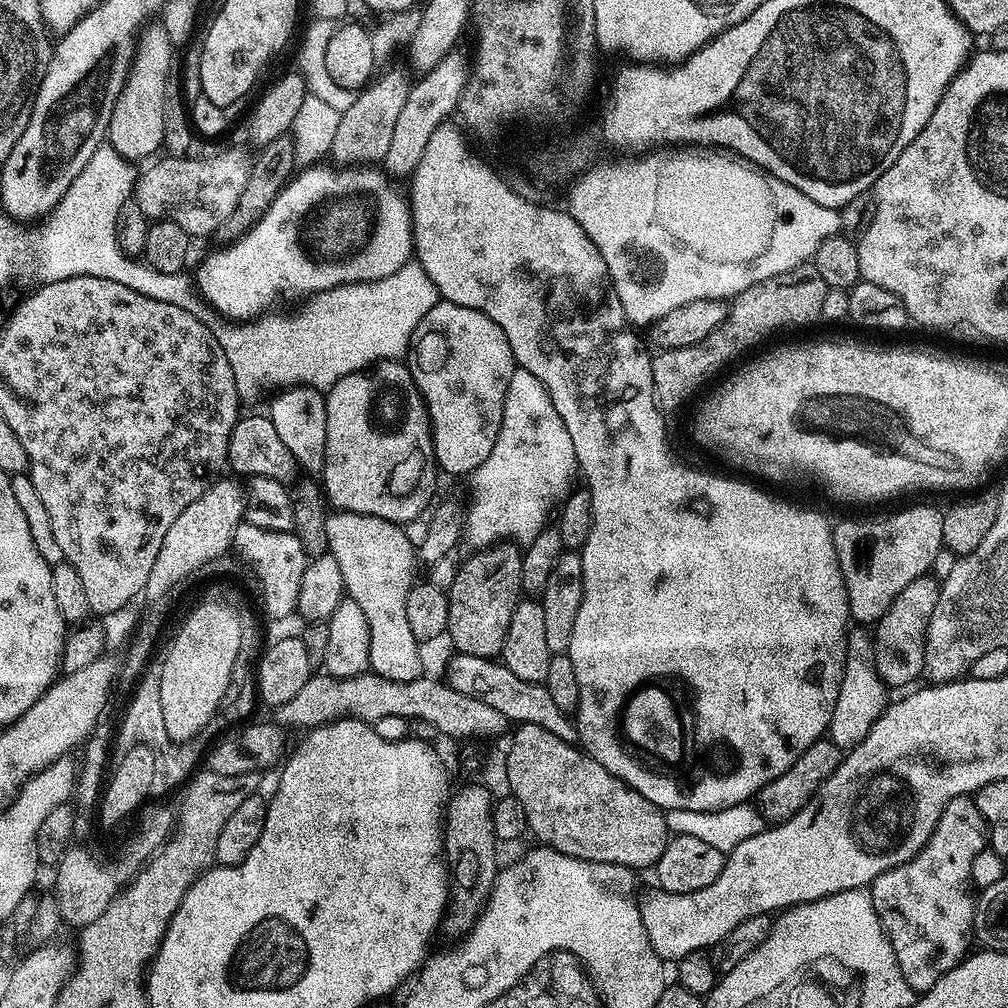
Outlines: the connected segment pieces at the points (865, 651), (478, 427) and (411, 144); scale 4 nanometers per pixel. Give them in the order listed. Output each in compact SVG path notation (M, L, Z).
M856 626L849 631L846 666L840 683L838 702L828 723L827 735L842 750L857 748L870 734L872 727L890 703L889 689L876 665L876 641L867 627Z
M441 299L440 303L434 306L434 310L430 310L422 318L422 322L418 322L410 341L411 356L413 360L411 363L414 365L412 377L418 390L424 395L424 404L428 408L428 418L432 421L432 448L436 451L436 463L439 471L441 473L449 472L452 476L465 477L478 466L482 466L482 462L486 462L486 458L490 456L490 450L494 448L494 442L498 438L498 430L502 426L502 410L506 406L506 390L510 386L510 378L516 373L518 367L514 354L510 350L510 342L506 338L506 334L502 334L502 326L498 326L498 322L486 318L486 314L482 314L478 310L470 310L470 306L458 306L454 302Z
M453 50L448 53L434 70L423 73L420 81L413 83L408 90L406 103L398 113L398 119L394 121L394 135L392 135L390 146L386 149L386 158L382 161L382 168L389 177L404 176L411 177L415 172L418 162L422 162L422 154L426 152L426 142L430 140L430 134L440 124L449 119L451 112L457 111L460 103L460 95L468 84L469 67L466 60L459 56L459 51Z

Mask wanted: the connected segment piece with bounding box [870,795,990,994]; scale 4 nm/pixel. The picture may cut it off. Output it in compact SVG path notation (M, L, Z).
M971 795L959 796L942 810L942 818L938 818L938 826L934 834L930 834L924 849L912 860L886 870L870 885L874 910L894 946L894 958L898 958L902 978L906 978L906 982L910 982L910 986L918 994L930 990L930 986L934 986L938 978L954 970L954 966L962 963L973 947L971 944L974 944L972 927L976 913L976 896L972 883L972 867L974 858L978 858L989 840L989 825L975 799Z

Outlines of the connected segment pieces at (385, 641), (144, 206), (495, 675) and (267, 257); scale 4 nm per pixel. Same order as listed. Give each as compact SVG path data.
M336 510L329 513L326 520L326 536L329 555L338 562L342 572L345 593L349 599L362 607L370 626L370 658L369 667L377 676L394 681L414 681L422 675L422 658L418 648L419 641L410 630L410 622L406 615L406 595L412 589L415 577L412 570L416 563L416 546L401 525L390 523L374 515L359 515L356 512Z
M220 152L217 156L204 156L201 160L191 158L188 154L168 156L152 162L157 164L149 163L149 168L136 177L134 199L149 221L178 222L178 226L193 238L211 237L220 229L222 222L230 218L234 206L238 206L238 198L242 198L242 190L246 190L250 164L236 152Z
M456 654L453 657L448 664L446 682L451 688L458 690L458 694L478 698L502 710L502 714L517 725L542 726L542 730L550 730L550 734L558 734L558 738L562 738L562 742L567 744L577 739L573 717L567 712L558 710L554 698L550 698L550 690L546 690L543 684L526 682L526 678L518 678L514 670L510 670L496 658L487 660L486 658L474 658L470 654Z
M310 166L306 172L299 172L285 185L282 191L274 198L274 202L270 202L270 206L266 210L266 214L246 235L240 237L239 240L229 243L221 252L214 256L208 256L204 260L204 265L197 272L194 272L194 282L198 287L200 294L207 300L213 309L221 317L232 320L248 320L255 318L272 304L275 296L280 296L283 292L308 292L307 294L315 294L325 292L331 288L337 288L343 284L360 284L364 280L380 280L382 277L394 273L403 264L409 263L413 259L414 249L412 246L412 213L410 204L407 199L404 200L398 193L392 189L392 183L379 167L376 166L358 166L355 168L340 168L331 166L332 168L320 168L322 166Z

